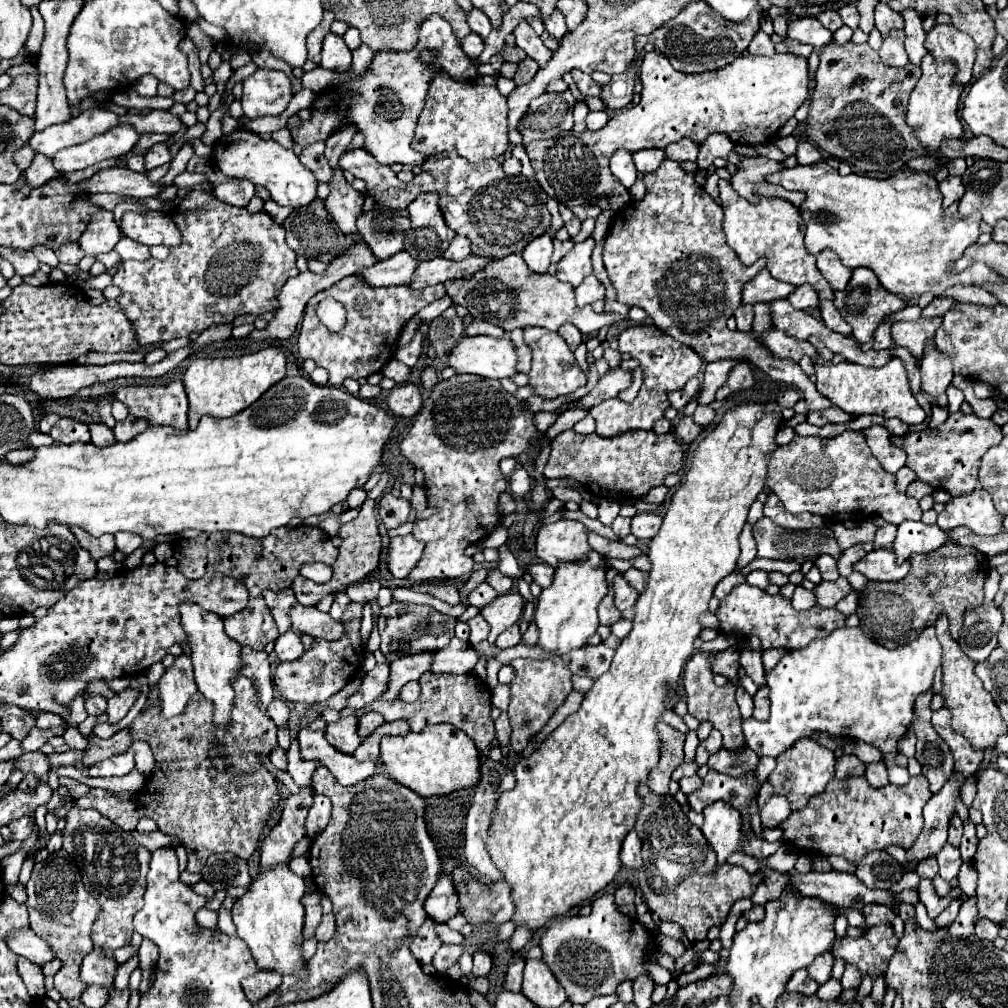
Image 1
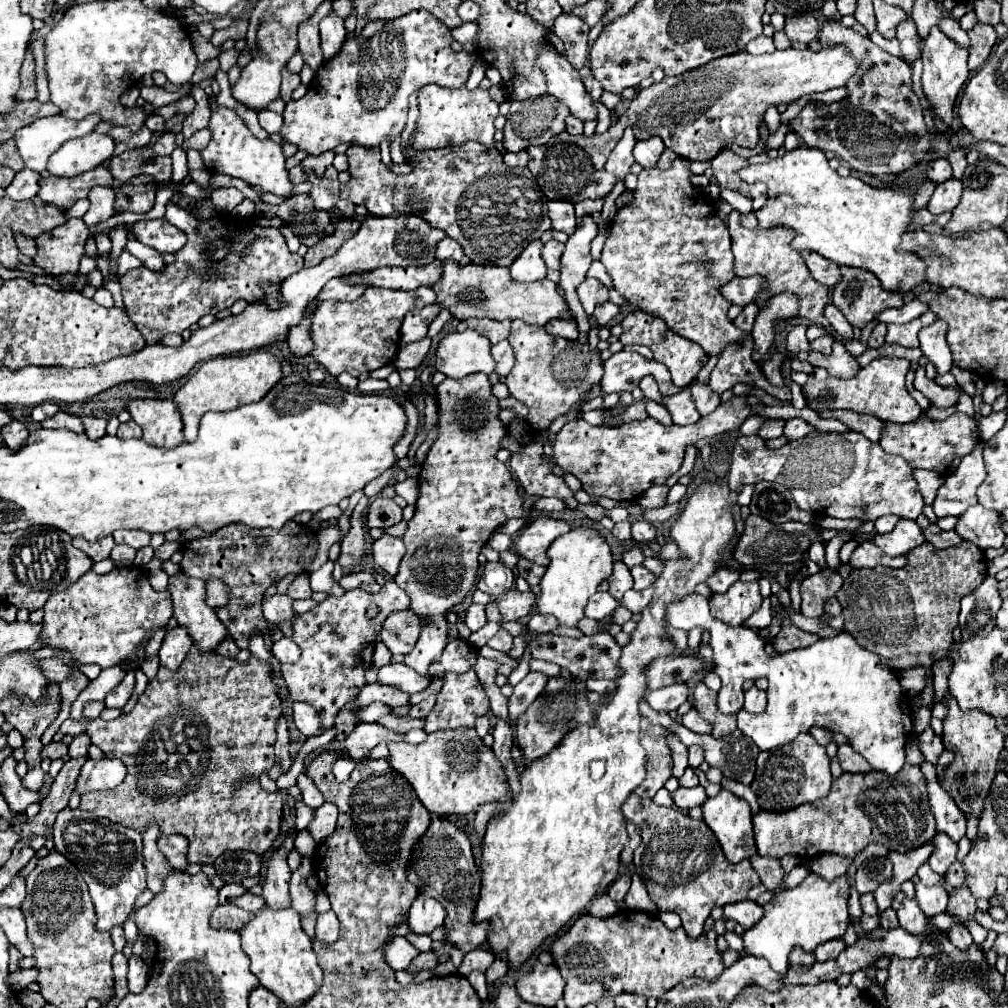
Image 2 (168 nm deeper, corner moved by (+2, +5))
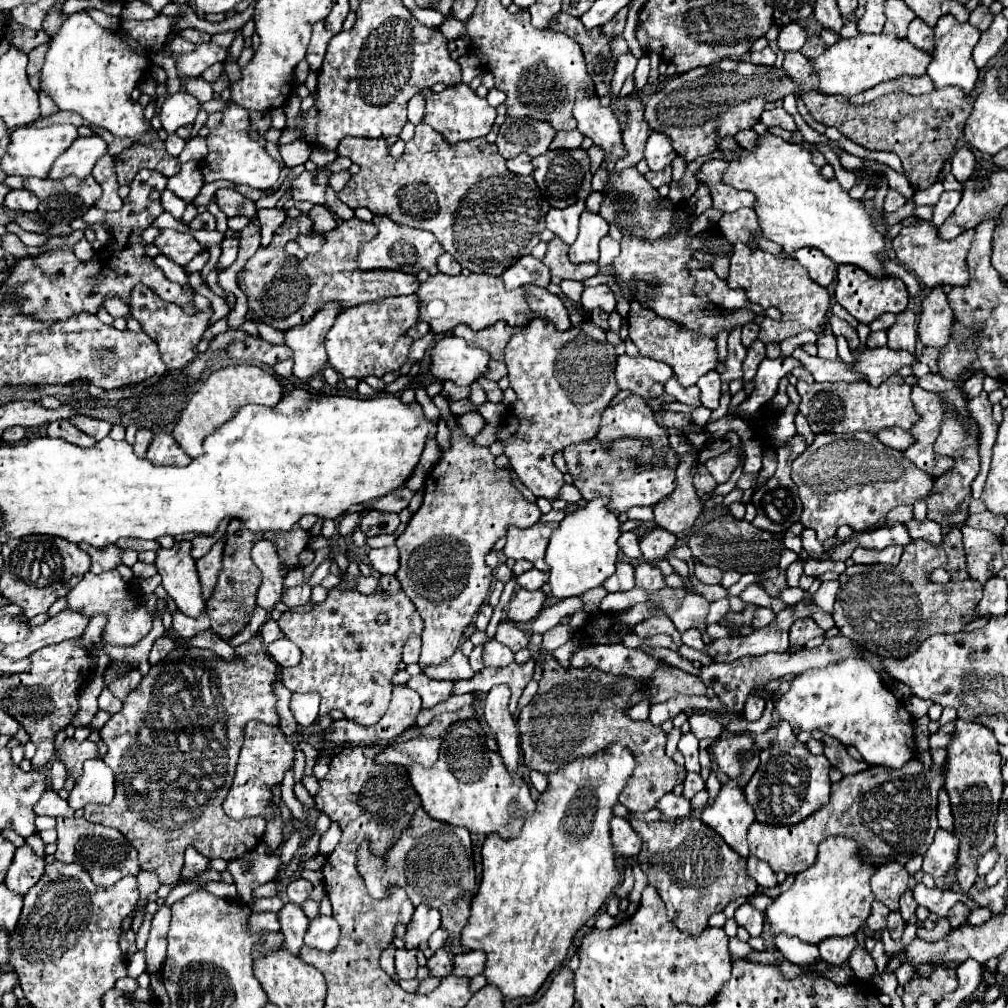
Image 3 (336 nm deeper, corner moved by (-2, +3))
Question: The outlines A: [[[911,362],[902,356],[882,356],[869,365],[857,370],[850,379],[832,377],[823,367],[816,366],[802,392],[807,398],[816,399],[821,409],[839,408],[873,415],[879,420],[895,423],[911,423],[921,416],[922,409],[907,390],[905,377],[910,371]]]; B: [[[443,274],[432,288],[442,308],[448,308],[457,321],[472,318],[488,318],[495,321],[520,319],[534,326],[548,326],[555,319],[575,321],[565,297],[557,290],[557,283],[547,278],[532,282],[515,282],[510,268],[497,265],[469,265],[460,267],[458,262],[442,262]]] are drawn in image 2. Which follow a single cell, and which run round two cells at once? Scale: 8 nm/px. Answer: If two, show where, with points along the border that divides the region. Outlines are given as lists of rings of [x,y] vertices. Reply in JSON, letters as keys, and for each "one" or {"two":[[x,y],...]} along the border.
{"A":"one","B":"one"}

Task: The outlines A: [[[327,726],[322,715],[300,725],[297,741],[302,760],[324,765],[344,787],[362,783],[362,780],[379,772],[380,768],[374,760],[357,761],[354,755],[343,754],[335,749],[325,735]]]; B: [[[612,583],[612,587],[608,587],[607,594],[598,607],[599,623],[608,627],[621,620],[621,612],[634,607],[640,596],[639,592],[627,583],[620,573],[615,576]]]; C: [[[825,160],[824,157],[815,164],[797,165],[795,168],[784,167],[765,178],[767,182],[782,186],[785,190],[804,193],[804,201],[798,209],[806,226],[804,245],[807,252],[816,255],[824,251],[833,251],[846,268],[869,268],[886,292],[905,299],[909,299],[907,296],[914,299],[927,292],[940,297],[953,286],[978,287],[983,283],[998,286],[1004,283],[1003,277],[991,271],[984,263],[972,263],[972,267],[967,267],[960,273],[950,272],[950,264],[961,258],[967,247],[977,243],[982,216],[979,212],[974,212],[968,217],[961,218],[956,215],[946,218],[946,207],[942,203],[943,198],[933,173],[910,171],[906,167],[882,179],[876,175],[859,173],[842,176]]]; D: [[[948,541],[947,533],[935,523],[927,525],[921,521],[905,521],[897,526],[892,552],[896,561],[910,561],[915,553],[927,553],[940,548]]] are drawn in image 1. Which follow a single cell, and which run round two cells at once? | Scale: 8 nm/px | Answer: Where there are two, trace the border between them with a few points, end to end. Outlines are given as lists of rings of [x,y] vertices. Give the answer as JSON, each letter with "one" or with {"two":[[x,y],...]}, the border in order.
{"A":"one","B":{"two":[[612,587],[613,604],[621,611]]},"C":"one","D":"one"}

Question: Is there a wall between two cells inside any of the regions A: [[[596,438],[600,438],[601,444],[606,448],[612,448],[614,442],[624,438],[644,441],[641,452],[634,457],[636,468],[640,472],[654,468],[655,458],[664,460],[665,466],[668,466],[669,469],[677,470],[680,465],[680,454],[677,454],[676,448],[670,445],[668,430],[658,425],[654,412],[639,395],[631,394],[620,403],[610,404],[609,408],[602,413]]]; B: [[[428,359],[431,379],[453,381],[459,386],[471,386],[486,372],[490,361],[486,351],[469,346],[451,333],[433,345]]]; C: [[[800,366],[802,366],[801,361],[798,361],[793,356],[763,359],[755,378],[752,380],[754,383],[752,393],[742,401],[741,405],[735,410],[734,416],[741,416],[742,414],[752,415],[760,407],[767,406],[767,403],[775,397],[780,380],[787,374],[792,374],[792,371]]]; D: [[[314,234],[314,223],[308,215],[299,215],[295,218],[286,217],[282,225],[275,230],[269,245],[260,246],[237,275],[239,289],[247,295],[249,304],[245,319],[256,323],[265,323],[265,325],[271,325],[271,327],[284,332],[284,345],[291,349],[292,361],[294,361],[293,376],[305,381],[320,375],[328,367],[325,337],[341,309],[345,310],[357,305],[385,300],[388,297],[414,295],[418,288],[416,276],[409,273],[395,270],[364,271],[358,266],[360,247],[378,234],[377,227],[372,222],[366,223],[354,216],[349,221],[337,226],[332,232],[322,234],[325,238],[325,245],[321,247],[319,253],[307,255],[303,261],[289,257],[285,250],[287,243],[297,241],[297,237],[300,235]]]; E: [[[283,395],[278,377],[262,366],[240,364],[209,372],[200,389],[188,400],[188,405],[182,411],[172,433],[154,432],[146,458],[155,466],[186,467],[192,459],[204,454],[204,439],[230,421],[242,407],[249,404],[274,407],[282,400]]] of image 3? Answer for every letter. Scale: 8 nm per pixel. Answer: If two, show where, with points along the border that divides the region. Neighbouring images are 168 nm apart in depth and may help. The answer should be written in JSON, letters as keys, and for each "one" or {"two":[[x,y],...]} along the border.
{"A":"one","B":"one","C":"one","D":{"two":[[341,308],[334,300],[331,300],[309,320],[292,326],[284,332]]},"E":{"two":[[172,433],[173,439],[191,460]]}}

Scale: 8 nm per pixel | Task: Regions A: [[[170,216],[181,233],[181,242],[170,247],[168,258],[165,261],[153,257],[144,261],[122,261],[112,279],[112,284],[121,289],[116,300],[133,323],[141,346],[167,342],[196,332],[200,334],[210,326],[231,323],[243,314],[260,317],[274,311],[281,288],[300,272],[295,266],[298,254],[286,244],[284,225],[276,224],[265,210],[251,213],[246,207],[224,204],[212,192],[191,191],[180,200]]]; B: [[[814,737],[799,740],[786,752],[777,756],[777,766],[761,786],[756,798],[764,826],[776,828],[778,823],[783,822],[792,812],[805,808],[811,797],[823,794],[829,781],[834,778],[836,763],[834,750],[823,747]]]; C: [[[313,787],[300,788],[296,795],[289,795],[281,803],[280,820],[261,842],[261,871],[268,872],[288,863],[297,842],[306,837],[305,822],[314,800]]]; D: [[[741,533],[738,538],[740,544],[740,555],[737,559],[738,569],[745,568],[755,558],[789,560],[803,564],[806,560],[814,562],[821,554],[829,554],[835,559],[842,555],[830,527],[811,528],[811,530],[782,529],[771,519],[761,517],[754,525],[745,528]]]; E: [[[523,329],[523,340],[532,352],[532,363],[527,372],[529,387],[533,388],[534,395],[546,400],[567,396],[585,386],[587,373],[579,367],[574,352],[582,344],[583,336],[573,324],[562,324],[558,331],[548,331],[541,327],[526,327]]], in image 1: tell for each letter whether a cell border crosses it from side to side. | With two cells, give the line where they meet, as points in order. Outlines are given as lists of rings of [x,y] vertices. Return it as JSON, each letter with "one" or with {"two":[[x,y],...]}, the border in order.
{"A":"one","B":{"two":[[766,780],[776,793],[784,797],[792,811]]},"C":"one","D":{"two":[[751,526],[752,537],[756,545],[755,555],[757,557]]},"E":{"two":[[555,333],[562,337],[562,340],[573,352]]}}

